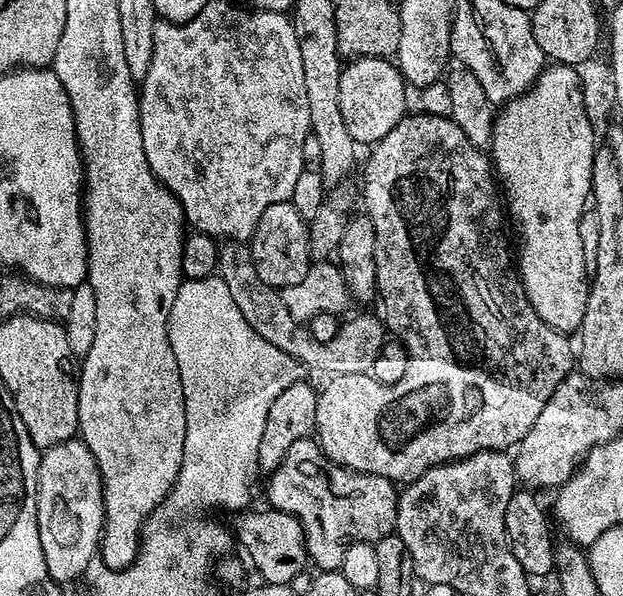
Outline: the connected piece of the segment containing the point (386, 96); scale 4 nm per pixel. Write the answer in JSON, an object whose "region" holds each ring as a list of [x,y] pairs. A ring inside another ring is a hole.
{"region":[[[364,57],[347,62],[340,77],[340,113],[354,142],[373,145],[392,133],[392,129],[396,129],[396,125],[408,114],[406,91],[408,84],[402,72],[389,59]]]}

